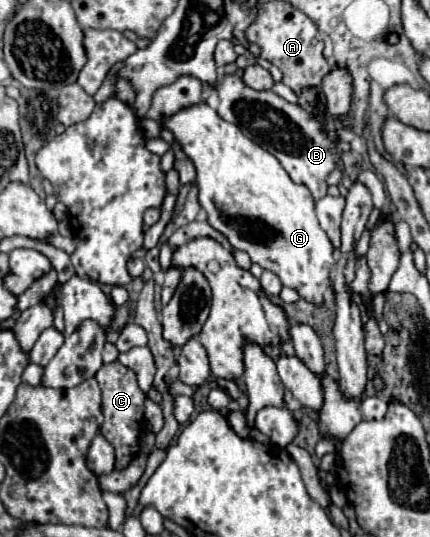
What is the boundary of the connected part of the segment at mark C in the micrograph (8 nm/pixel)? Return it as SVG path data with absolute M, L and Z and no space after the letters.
M119 361L107 363L101 367L101 371L95 375L101 387L101 413L103 413L103 425L101 435L113 445L115 449L115 469L125 469L131 459L139 453L139 437L145 431L143 423L143 407L145 407L145 393L137 385L135 373L121 365Z

